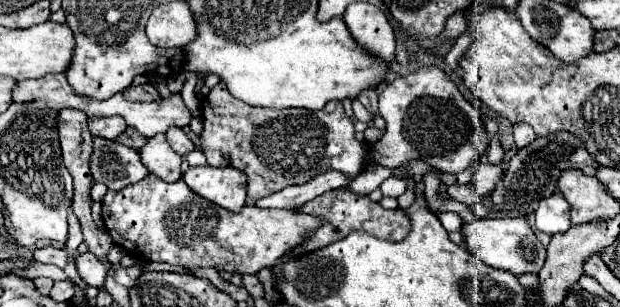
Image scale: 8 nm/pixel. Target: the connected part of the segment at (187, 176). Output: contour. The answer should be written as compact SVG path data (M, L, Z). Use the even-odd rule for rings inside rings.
M192 167L182 175L186 185L204 199L238 213L246 201L246 173L234 167Z

